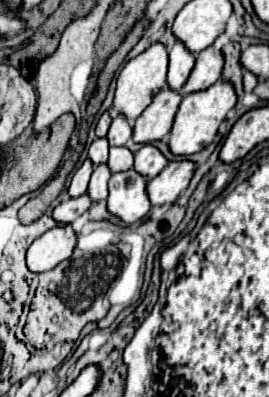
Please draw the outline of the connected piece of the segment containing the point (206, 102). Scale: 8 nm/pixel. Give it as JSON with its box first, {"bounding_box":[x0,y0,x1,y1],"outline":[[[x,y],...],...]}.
{"bounding_box":[167,80,237,156],"outline":[[[223,80],[215,82],[207,90],[187,94],[179,104],[179,110],[177,110],[177,116],[175,116],[171,134],[169,134],[169,142],[167,142],[169,150],[175,156],[189,156],[189,154],[195,154],[195,152],[201,152],[203,148],[207,148],[213,142],[213,138],[217,136],[219,124],[225,120],[227,112],[235,106],[235,102],[237,102],[237,96],[235,96],[233,84],[223,82]]]}

